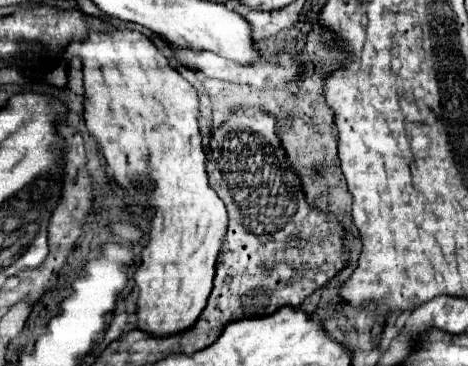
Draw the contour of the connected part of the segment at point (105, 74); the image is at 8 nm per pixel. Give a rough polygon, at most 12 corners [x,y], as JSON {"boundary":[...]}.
{"boundary":[[91,32],[85,122],[153,182],[137,328],[207,304],[227,230],[195,88],[139,32]]}

